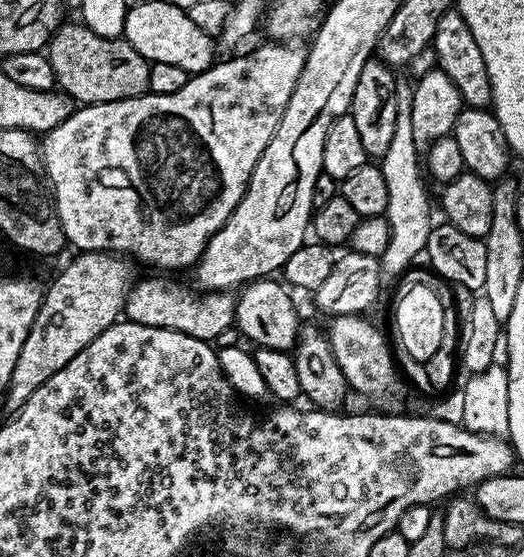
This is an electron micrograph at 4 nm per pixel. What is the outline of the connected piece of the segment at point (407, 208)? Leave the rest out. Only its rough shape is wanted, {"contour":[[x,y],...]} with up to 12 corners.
{"contour":[[395,73],[396,123],[380,158],[386,275],[404,274],[433,228],[411,127],[414,82]]}

